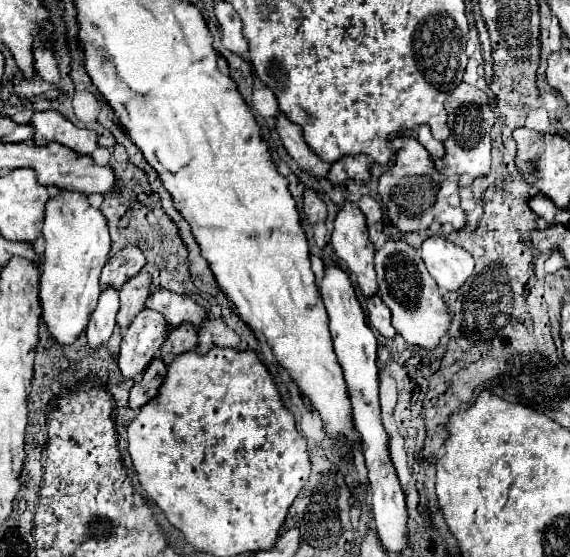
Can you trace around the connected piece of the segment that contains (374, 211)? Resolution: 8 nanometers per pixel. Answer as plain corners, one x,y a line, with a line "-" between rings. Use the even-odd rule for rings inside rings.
366,195
366,197
362,197
362,199
358,201
358,207
360,207
362,213
366,215
370,239
372,239
372,243
376,243
380,231
384,229
384,211
382,211
382,205
380,205
376,199
372,199
372,197

